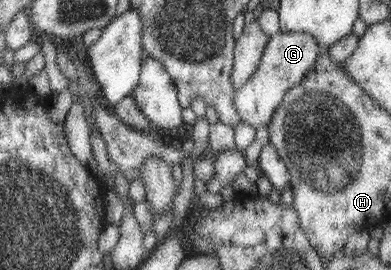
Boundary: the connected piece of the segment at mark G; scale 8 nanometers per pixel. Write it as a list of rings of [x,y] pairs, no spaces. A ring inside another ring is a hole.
[[[276,32],[270,41],[257,73],[244,85],[235,98],[235,106],[241,114],[241,121],[254,129],[269,126],[276,111],[282,106],[288,91],[303,83],[318,63],[325,49],[310,34]]]

